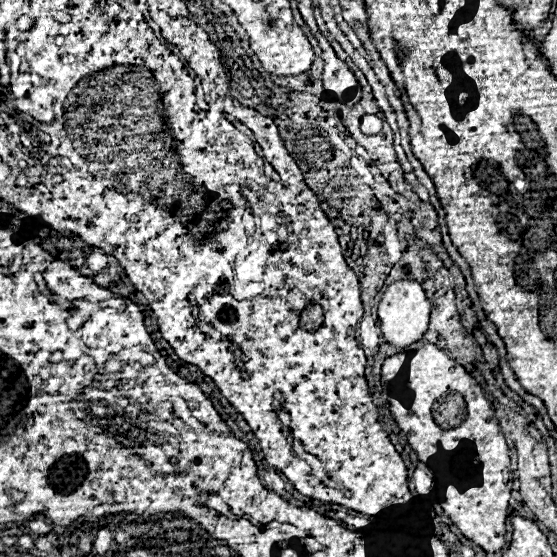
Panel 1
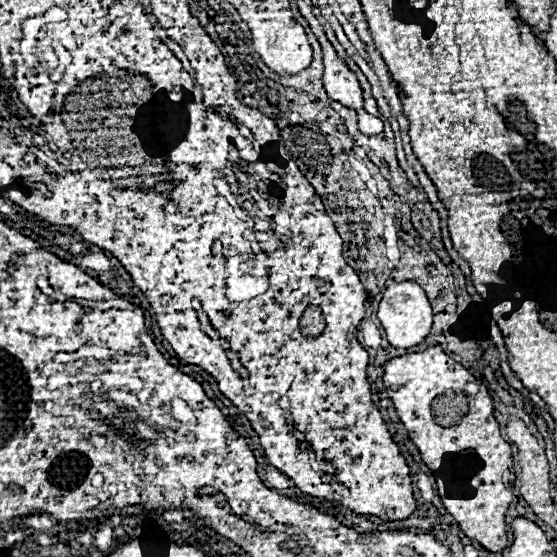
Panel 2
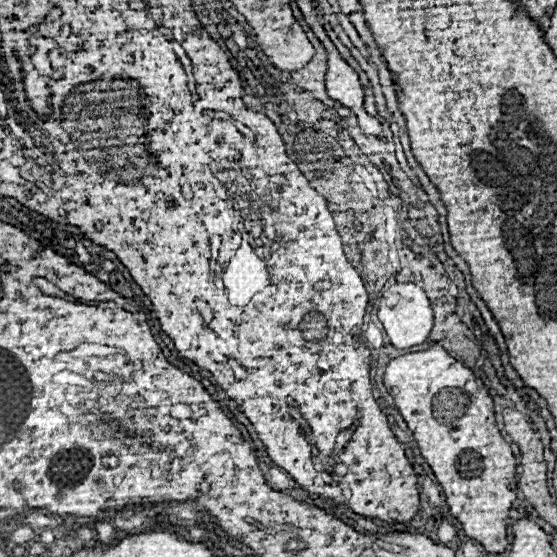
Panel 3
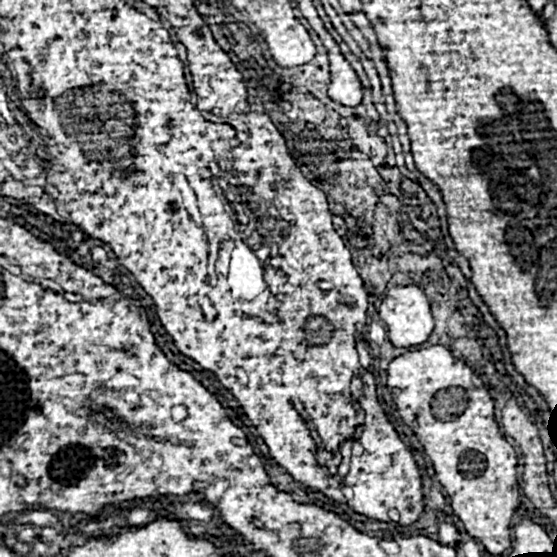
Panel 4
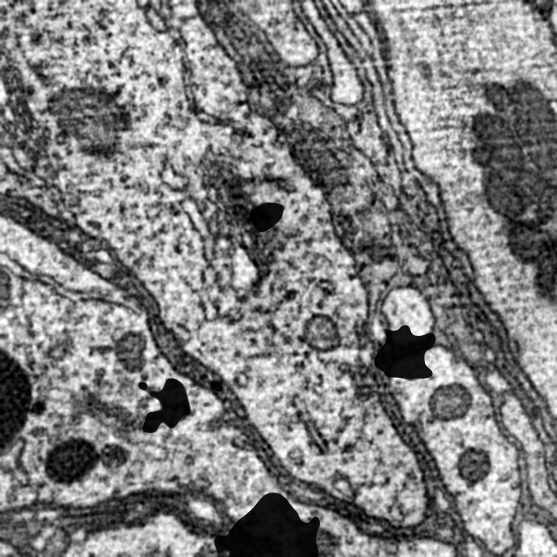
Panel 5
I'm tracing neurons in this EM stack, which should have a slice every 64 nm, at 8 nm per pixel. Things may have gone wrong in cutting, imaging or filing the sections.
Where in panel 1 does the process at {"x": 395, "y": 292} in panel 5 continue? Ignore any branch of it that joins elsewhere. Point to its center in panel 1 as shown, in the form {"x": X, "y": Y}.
{"x": 404, "y": 313}

